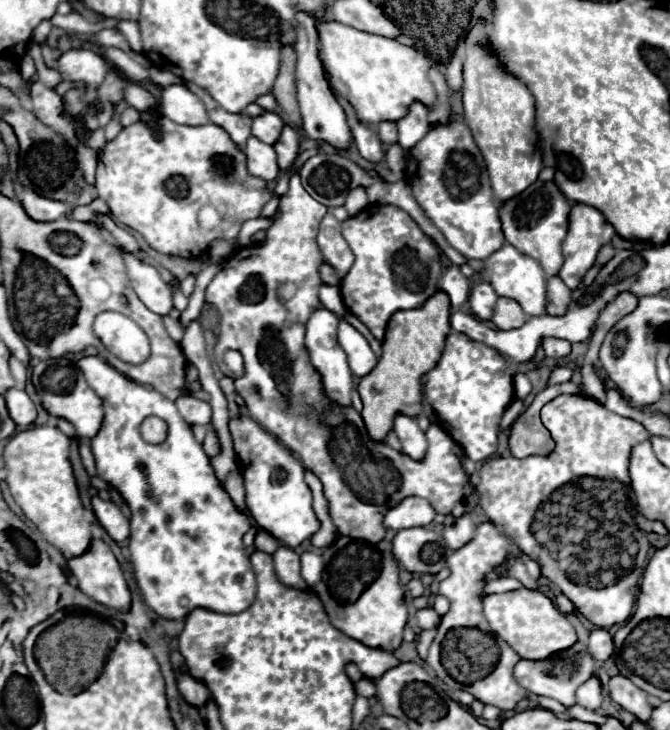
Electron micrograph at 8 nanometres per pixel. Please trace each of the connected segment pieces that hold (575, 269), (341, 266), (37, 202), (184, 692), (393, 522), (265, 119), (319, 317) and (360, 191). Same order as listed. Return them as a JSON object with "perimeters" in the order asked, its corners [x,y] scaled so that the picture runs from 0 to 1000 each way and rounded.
{"perimeters":[[[[861,278],[852,284],[852,292],[849,292],[849,316],[846,316],[846,325],[840,330],[840,349],[843,349],[843,360],[834,371],[834,379],[840,382],[840,388],[852,396],[858,396],[870,377],[876,374],[876,368],[888,360],[888,352],[891,352],[891,344],[906,336],[912,330],[912,325],[918,322],[918,314],[903,303],[903,297],[888,286],[888,284],[879,284],[879,281],[870,281],[870,278]]],[[[494,289],[479,303],[473,336],[476,336],[485,358],[503,371],[503,377],[515,379],[521,366],[527,363],[530,352],[527,352],[518,330],[509,322],[509,305],[500,300],[500,295]]],[[[34,262],[34,267],[25,267],[25,275],[34,281],[37,292],[49,303],[61,303],[61,305],[85,303],[85,300],[100,295],[100,281],[97,278],[67,273],[67,270],[55,267],[52,262]]],[[[273,922],[264,930],[264,938],[267,938],[267,949],[276,958],[276,963],[282,963],[288,968],[303,968],[315,958],[312,944],[300,933],[288,930],[282,922]]],[[[607,681],[593,695],[581,697],[575,705],[575,722],[578,725],[607,725],[622,719],[643,719],[649,711],[649,697],[643,697],[640,686],[631,686],[628,681]]],[[[393,155],[378,163],[378,185],[399,199],[407,199],[422,177],[422,163],[413,155]]],[[[488,423],[467,426],[458,442],[458,481],[464,489],[464,497],[470,500],[473,511],[479,514],[482,522],[482,538],[491,549],[500,549],[503,555],[524,558],[524,536],[527,536],[527,514],[518,500],[518,486],[503,470],[503,445],[506,437]]],[[[533,256],[533,259],[527,259],[527,262],[518,267],[515,286],[521,289],[521,295],[539,292],[548,281],[551,281],[551,275],[548,275],[548,264],[545,264],[542,256]]]]}

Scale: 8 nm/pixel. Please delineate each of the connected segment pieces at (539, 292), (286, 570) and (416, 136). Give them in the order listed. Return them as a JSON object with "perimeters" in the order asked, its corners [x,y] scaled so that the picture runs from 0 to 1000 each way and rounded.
{"perimeters":[[[[754,333],[745,344],[739,344],[733,352],[724,355],[721,377],[733,388],[733,393],[739,396],[739,401],[745,407],[769,410],[790,434],[801,434],[801,432],[813,429],[813,415],[816,415],[816,377],[810,374],[804,358],[799,358],[796,352],[787,352],[787,349],[775,347],[766,336]]],[[[422,749],[422,763],[407,763],[407,771],[410,771],[410,785],[419,799],[440,807],[458,807],[458,799],[449,790],[446,760],[437,752]]],[[[616,141],[610,158],[593,166],[593,177],[596,177],[596,199],[604,207],[616,204],[637,185],[640,177],[637,149],[628,141]]]]}

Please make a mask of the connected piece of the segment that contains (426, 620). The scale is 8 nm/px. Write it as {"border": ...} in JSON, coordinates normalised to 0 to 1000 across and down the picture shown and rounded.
{"border":[[[640,832],[637,834],[625,834],[619,845],[622,845],[622,853],[625,853],[628,862],[646,862],[652,856],[652,848],[655,848],[655,842]]]}

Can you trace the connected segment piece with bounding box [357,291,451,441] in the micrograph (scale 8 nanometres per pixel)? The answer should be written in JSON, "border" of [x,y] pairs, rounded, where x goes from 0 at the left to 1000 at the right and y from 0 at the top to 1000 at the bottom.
{"border":[[[652,399],[631,421],[616,426],[593,426],[581,437],[566,497],[533,527],[542,549],[539,571],[548,582],[548,596],[560,599],[560,604],[578,601],[581,590],[587,588],[590,568],[601,566],[622,571],[628,566],[628,516],[643,508],[658,489],[664,464],[673,453],[670,432],[670,407],[661,399]]]}

